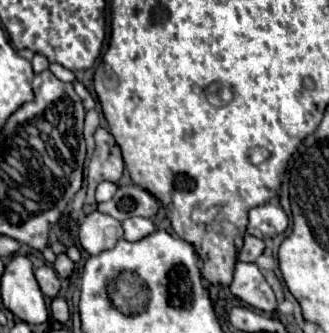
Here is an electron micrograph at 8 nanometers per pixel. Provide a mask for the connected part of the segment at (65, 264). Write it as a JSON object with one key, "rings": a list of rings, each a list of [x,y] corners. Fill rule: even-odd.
{"rings":[[[59,254],[57,260],[55,260],[55,264],[53,264],[53,268],[59,274],[59,278],[69,278],[71,272],[73,272],[73,262],[69,260],[67,254]]]}

